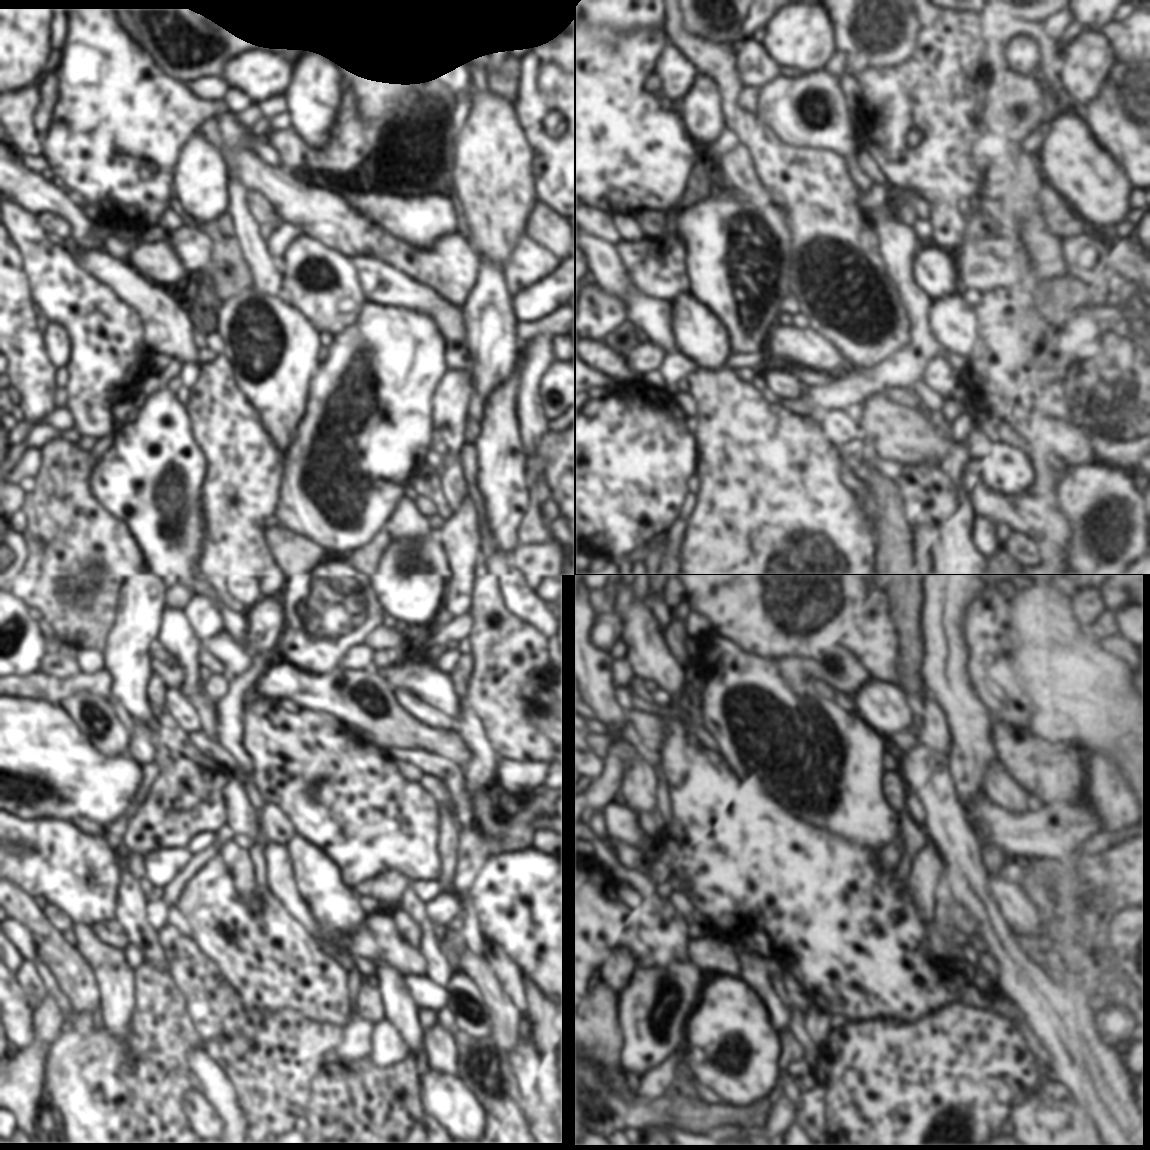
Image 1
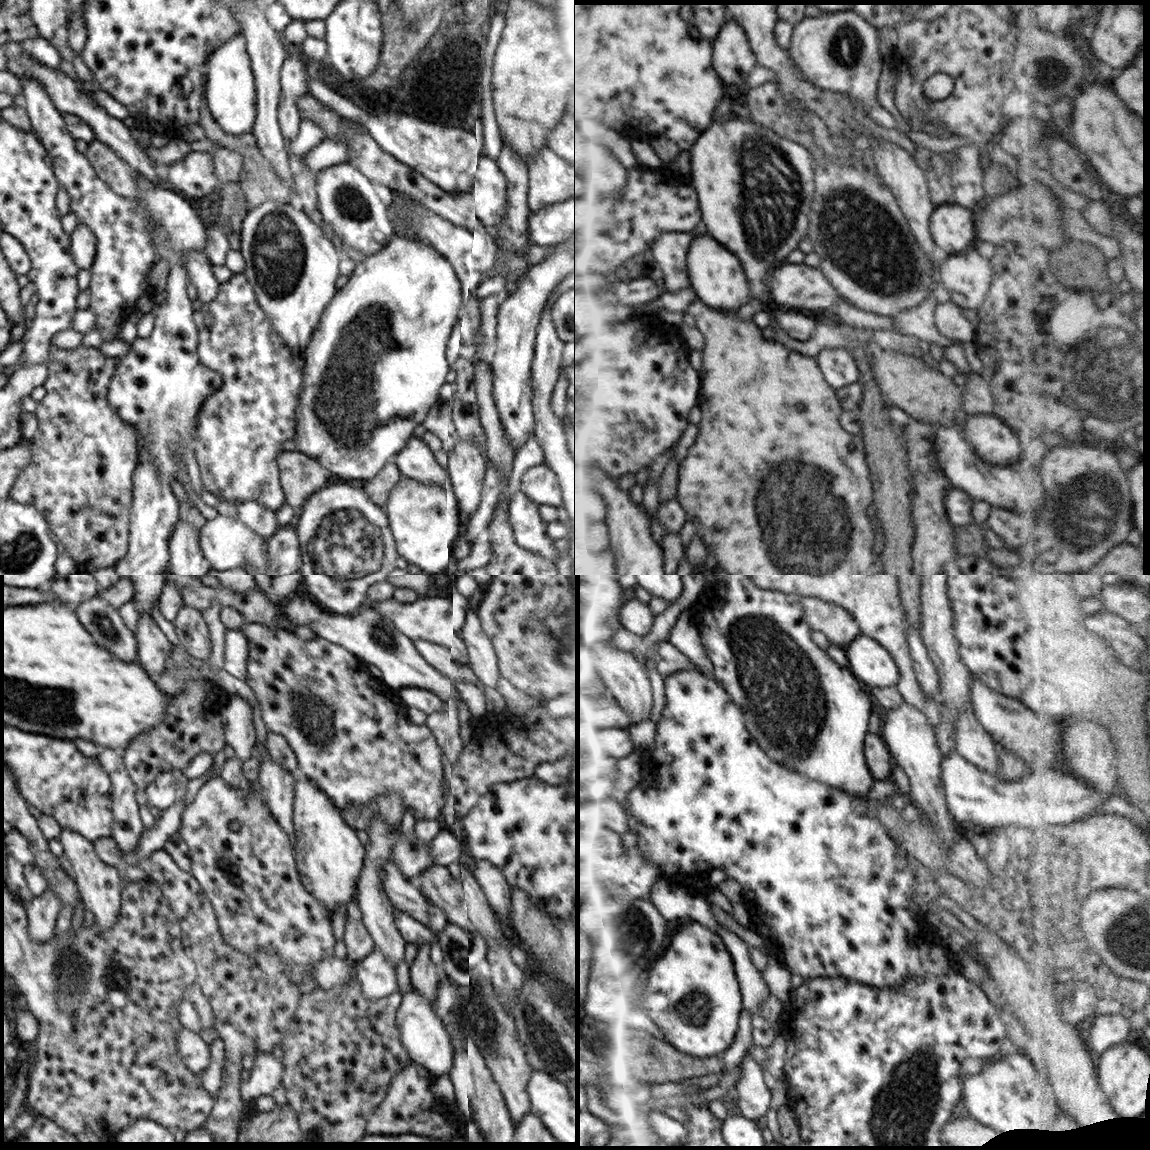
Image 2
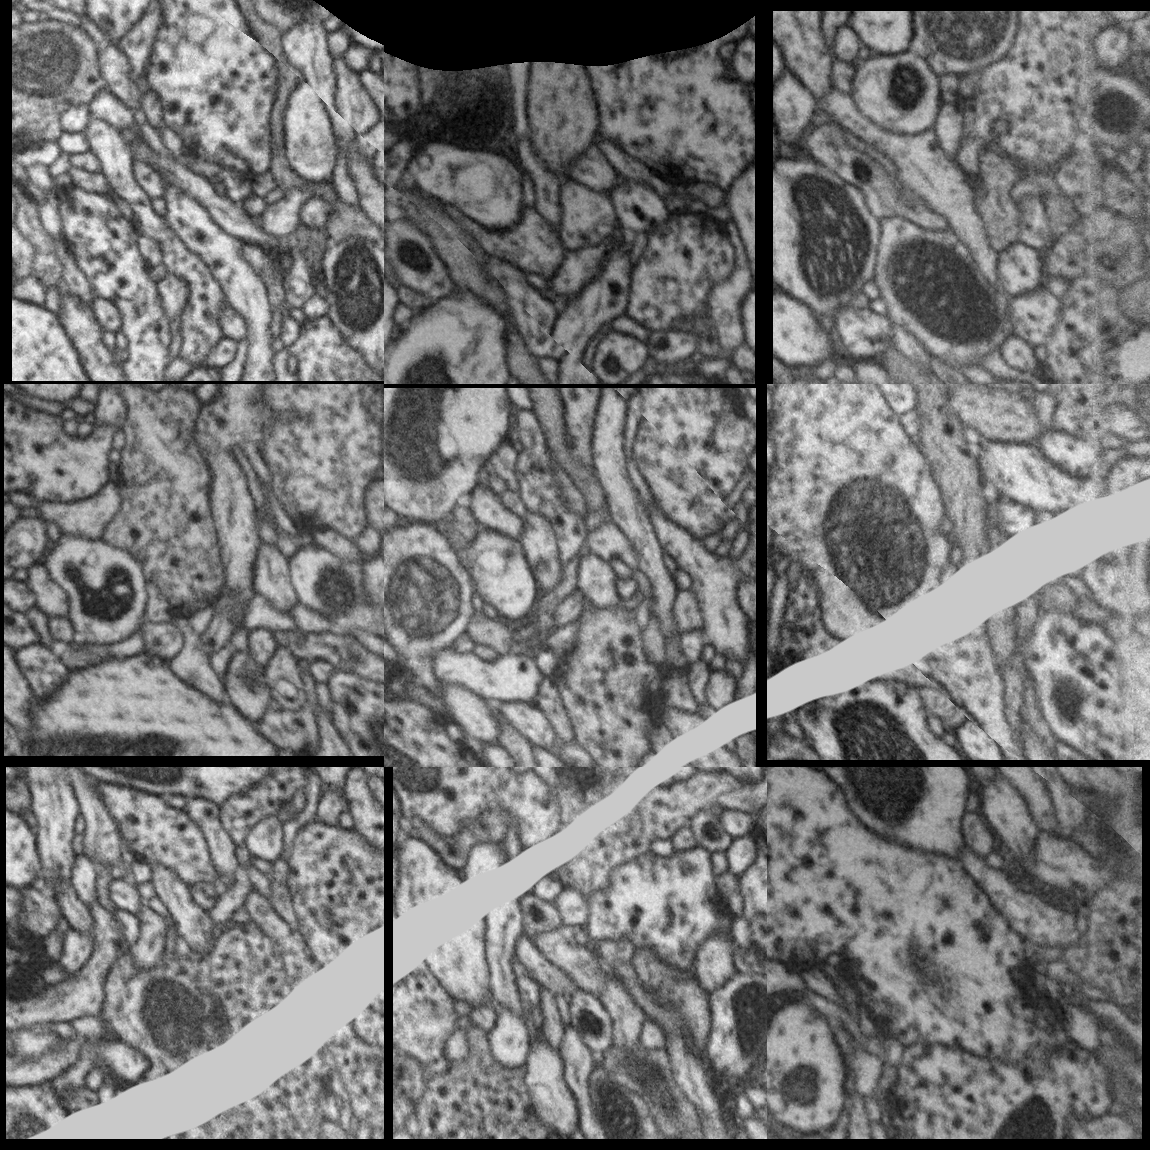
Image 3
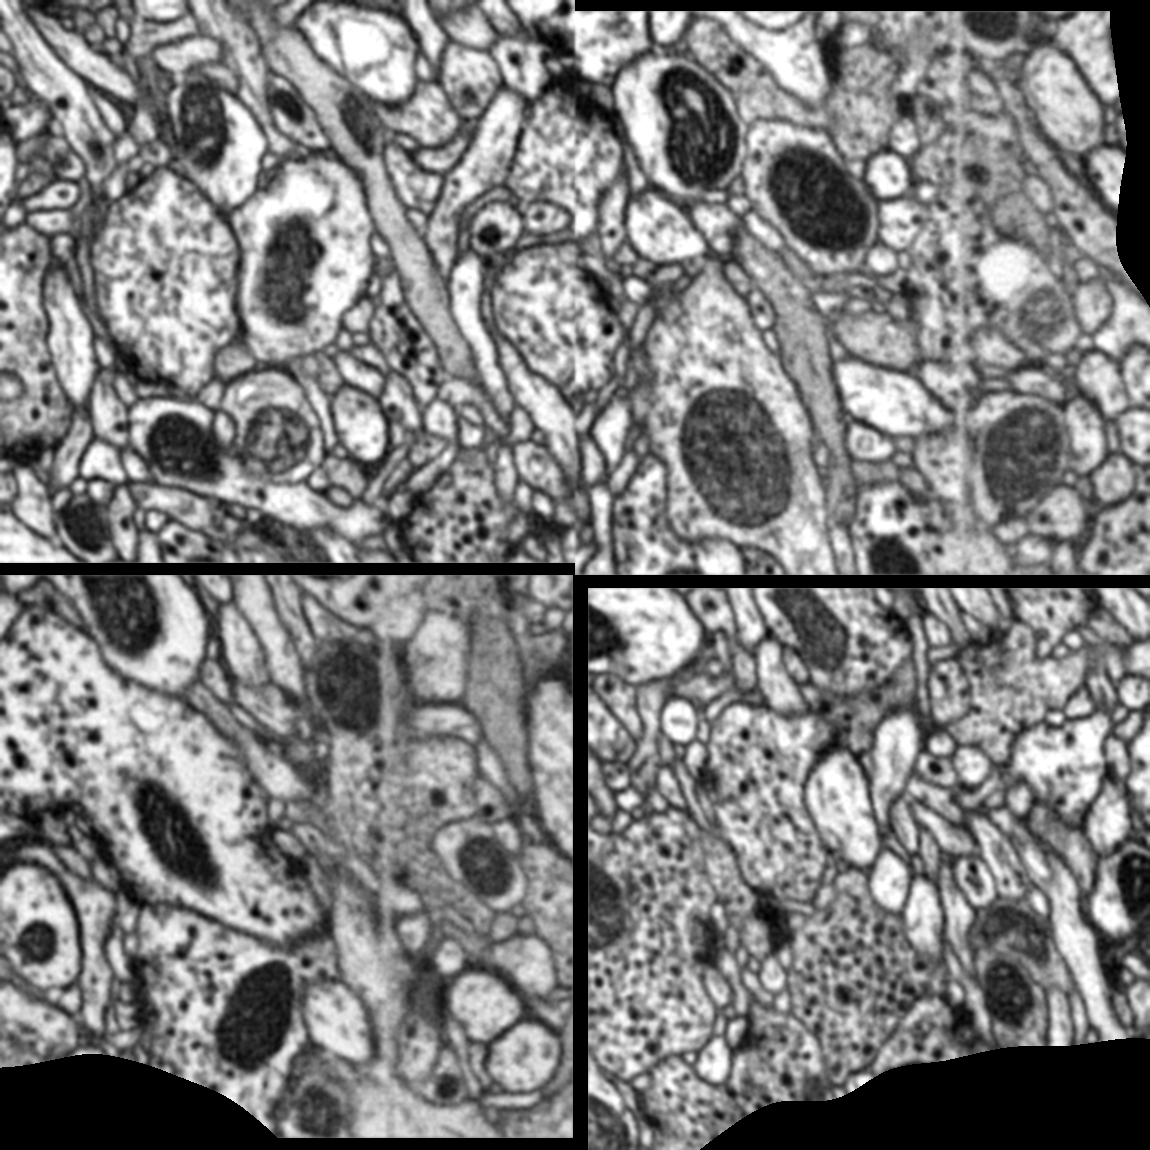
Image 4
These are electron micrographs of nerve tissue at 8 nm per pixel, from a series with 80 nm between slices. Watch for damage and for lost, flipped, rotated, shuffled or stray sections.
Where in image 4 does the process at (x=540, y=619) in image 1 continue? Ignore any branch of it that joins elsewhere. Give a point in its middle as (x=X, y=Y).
(x=441, y=418)

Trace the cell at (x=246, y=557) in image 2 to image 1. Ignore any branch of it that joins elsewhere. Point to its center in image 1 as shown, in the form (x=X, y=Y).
(x=202, y=611)

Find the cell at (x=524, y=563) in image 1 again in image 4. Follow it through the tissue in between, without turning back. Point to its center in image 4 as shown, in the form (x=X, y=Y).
(x=458, y=392)

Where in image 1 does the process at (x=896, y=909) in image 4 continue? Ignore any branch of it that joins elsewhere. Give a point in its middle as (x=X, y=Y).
(x=389, y=1048)

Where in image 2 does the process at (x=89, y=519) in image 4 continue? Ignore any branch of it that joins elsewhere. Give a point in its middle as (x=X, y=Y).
(x=154, y=649)

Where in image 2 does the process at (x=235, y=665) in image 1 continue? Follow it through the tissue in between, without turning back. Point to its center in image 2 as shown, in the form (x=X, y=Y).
(x=238, y=577)

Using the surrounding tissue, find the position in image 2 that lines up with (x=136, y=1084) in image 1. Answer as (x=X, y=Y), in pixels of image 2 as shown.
(x=119, y=1004)

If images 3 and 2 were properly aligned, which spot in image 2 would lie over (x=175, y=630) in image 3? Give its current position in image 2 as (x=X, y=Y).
(x=89, y=576)

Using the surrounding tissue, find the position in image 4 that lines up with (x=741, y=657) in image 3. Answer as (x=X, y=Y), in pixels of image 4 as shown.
(x=590, y=539)

